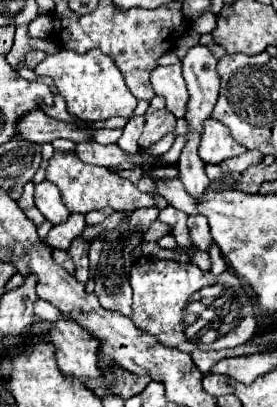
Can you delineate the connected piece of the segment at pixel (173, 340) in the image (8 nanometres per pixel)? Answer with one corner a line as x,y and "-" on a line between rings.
140,257
132,265
132,271
130,271
130,285
134,289
132,311
134,311
134,323
136,323
136,327
140,327
144,333
156,337
160,345
174,347
174,349
180,349
184,353
192,353
194,349
202,349
202,351
226,349
226,347
236,347
238,343
242,345
242,343
250,341
250,337
252,337
252,333
256,329
254,327
254,315
240,315
240,321
244,319
246,325
230,327
230,329
226,329
228,333
224,333
224,329
218,331
220,339
214,339
208,345
202,343
202,341
198,341
198,339
188,339
186,337
183,317
190,297
194,295
194,291
200,291
202,287
216,285
216,283
220,283
224,287
236,287
236,289
240,289
238,277
234,273
230,273
230,271
224,271
222,275
212,275
210,271
208,273
200,271
194,263
180,263
180,261
174,261
174,259
152,261
152,259

